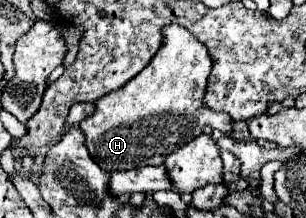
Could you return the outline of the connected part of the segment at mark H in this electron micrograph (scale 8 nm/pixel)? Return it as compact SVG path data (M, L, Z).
M168 24L162 30L162 46L152 58L152 62L136 76L132 82L124 84L120 90L112 90L112 94L106 94L104 98L98 98L94 104L94 112L90 118L80 122L80 130L84 134L84 144L90 152L90 156L98 162L98 166L106 172L116 170L130 170L140 168L144 164L164 164L164 158L178 150L180 146L194 140L206 124L210 124L216 130L228 130L230 122L226 120L226 114L214 112L208 106L204 106L204 92L208 74L212 70L212 60L202 42L194 38L188 30L184 30L178 24Z

